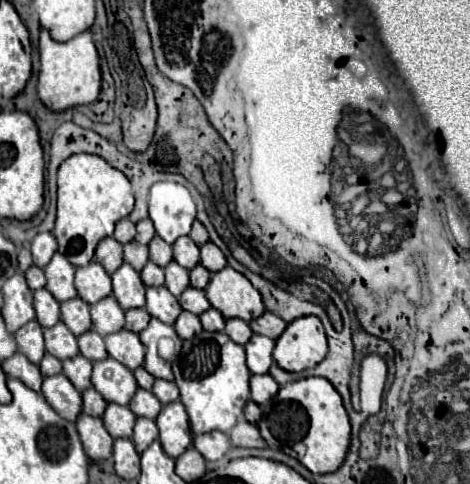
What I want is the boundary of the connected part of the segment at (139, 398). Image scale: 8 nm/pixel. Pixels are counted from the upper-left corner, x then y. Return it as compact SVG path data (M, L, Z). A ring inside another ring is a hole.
M139 388L137 394L133 396L129 408L133 410L135 416L143 416L143 418L151 418L151 420L155 420L155 418L159 416L159 410L163 408L163 404L155 398L153 392Z

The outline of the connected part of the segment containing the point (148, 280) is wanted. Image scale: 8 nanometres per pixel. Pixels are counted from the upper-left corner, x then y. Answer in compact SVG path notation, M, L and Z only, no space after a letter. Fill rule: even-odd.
M147 262L145 268L141 270L141 280L145 282L145 286L163 286L165 284L163 268L159 268L155 262Z

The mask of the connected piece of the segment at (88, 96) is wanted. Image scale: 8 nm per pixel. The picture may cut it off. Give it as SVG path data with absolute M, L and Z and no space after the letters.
M41 30L39 52L41 52L41 72L37 96L49 110L67 110L97 100L101 90L101 70L99 70L99 54L89 30L81 32L69 42L55 42L47 30Z

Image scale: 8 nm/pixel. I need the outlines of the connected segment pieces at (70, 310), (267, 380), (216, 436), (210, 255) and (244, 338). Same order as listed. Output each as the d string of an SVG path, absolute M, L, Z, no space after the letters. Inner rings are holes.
M71 298L67 302L61 302L61 320L75 336L81 336L83 332L91 330L89 304L83 302L81 298Z
M271 374L263 376L251 376L251 400L261 404L267 404L275 394L279 392L279 384L273 380Z
M209 432L209 434L197 434L193 438L193 446L201 452L205 460L221 460L227 450L231 448L231 440L223 432Z
M207 242L207 244L201 246L201 264L209 272L219 272L221 268L227 266L227 260L225 260L223 252L213 242Z
M229 318L227 326L225 326L225 334L237 344L247 344L251 340L251 336L253 336L253 330L249 328L249 324L245 320Z

